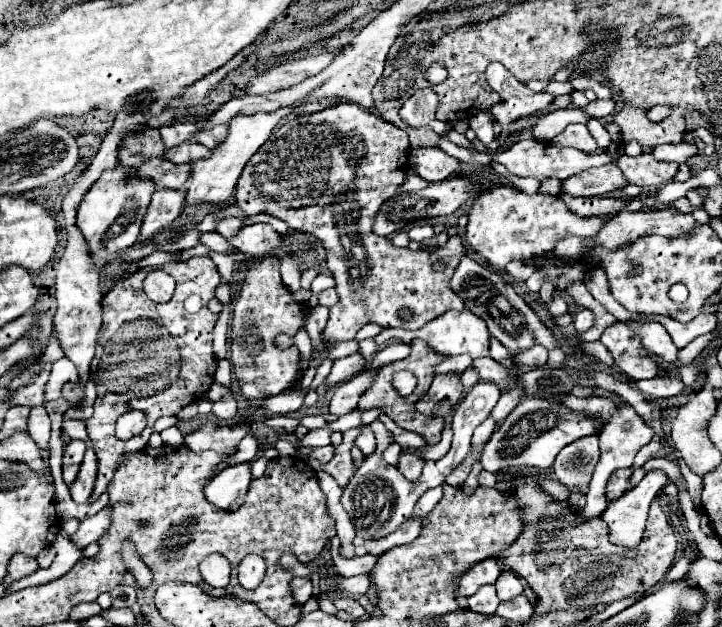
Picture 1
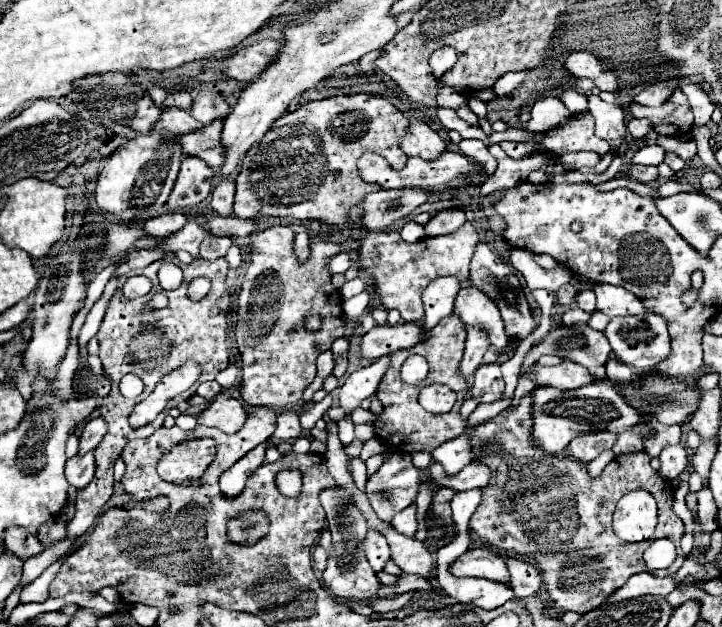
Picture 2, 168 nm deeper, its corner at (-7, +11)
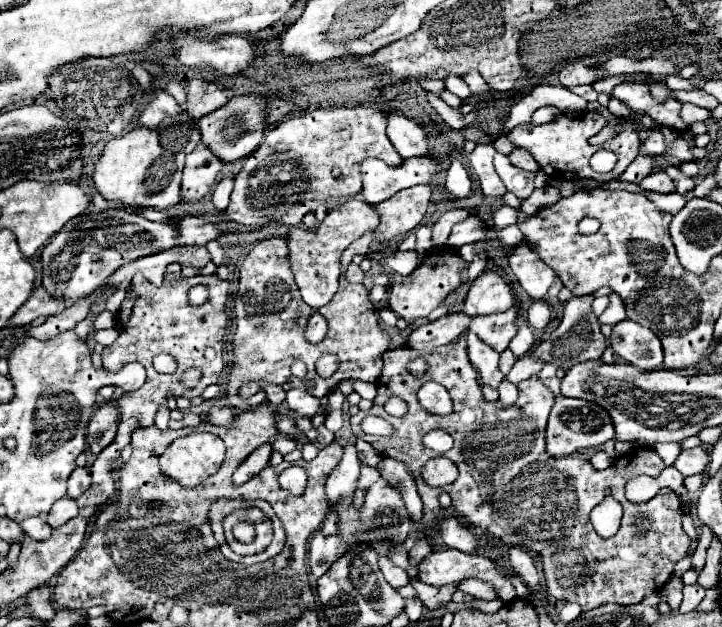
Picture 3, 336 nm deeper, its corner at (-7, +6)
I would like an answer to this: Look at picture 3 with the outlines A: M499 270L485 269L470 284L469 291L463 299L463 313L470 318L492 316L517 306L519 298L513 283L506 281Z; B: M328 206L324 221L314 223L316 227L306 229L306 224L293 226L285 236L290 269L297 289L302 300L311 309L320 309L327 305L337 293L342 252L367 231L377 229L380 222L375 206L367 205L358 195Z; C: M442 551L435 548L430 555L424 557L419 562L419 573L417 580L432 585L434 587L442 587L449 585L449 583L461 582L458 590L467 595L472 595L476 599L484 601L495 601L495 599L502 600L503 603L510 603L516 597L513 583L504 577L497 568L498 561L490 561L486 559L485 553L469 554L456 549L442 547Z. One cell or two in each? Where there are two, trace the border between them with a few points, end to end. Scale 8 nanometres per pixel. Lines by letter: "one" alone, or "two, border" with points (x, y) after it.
A: one
B: one
C: two, border (461, 582), (465, 578), (470, 577), (487, 580), (493, 585), (499, 597)

